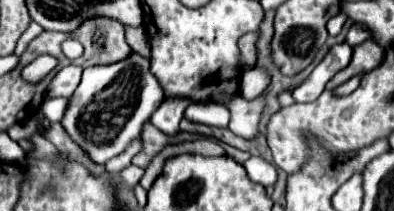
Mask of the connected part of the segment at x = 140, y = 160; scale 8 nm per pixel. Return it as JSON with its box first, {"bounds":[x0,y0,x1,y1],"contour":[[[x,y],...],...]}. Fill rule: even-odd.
{"bounds":[132,121,196,169],"contour":[[[148,121],[148,125],[144,125],[144,129],[142,129],[140,139],[142,139],[142,149],[140,149],[140,153],[132,159],[132,163],[144,169],[144,167],[148,167],[148,163],[152,161],[152,157],[154,157],[166,143],[182,143],[182,141],[190,141],[190,139],[196,139],[196,135],[178,131],[176,135],[170,137],[170,135],[166,135],[164,131],[160,131],[158,127],[154,127],[154,125]]]}

